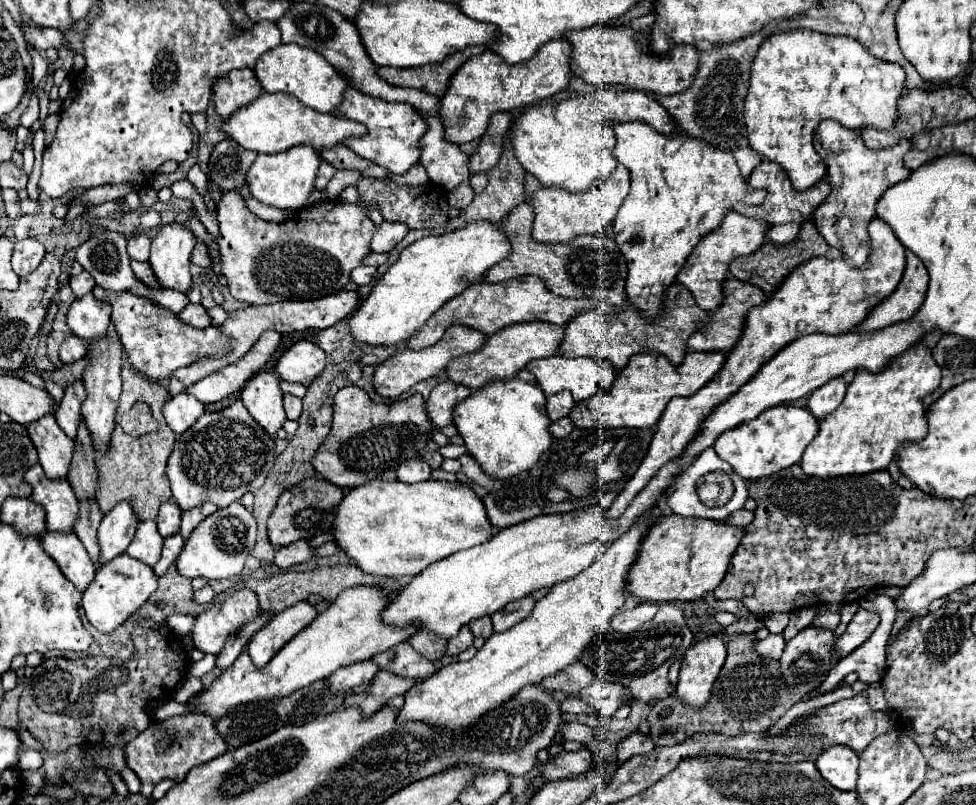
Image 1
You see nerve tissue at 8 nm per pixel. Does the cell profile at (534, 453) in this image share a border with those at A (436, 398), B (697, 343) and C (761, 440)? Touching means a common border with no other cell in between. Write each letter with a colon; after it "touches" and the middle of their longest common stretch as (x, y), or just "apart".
A: touches (457, 404)
B: apart
C: apart

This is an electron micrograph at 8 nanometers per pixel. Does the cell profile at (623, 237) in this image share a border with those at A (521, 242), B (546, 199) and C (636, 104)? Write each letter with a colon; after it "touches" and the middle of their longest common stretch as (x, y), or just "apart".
A: touches (627, 267)
B: touches (626, 195)
C: touches (632, 121)

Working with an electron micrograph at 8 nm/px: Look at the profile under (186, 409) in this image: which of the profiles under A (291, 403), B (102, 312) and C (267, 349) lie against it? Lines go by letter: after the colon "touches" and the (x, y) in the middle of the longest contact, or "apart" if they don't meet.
A: apart
B: apart
C: touches (195, 397)

